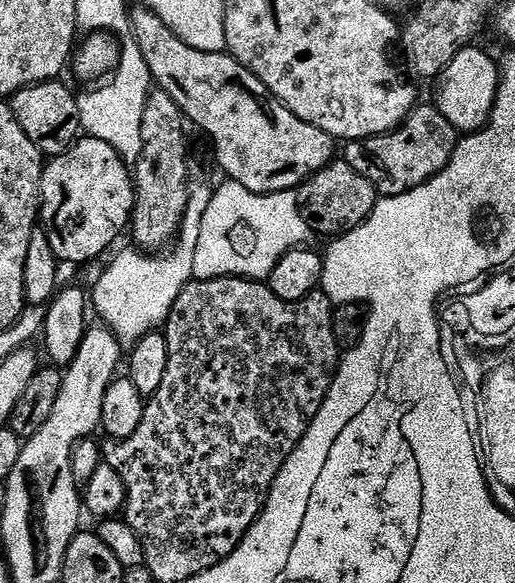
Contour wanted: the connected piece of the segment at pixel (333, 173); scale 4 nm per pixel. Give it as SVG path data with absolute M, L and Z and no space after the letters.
M343 158L334 159L332 164L310 176L296 189L296 193L306 229L328 238L346 236L355 230L373 213L379 199L375 186L371 186L371 182L367 182L367 178L363 178L363 174L359 174L359 170L352 168Z

